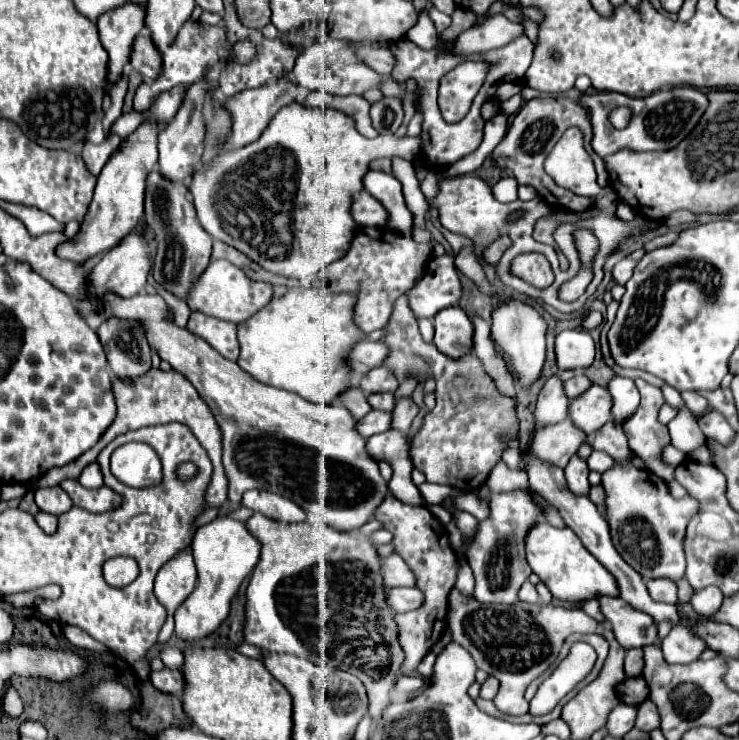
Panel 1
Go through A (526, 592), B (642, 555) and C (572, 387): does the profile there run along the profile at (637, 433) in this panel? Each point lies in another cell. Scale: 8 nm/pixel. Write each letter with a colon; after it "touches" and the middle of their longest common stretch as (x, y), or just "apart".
A: apart
B: touches (627, 441)
C: apart

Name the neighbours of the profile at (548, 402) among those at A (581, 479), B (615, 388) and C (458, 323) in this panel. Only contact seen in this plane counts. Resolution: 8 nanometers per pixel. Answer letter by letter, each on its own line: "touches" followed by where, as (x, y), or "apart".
A: apart
B: apart
C: apart

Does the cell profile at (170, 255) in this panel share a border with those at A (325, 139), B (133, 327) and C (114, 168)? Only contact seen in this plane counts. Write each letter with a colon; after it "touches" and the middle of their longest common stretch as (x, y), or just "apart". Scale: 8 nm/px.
A: touches (197, 214)
B: apart
C: touches (144, 191)

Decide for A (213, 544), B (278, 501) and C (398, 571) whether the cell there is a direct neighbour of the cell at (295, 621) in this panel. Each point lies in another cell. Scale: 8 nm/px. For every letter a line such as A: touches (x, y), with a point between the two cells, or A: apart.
A: touches (259, 543)
B: touches (284, 521)
C: touches (382, 576)

